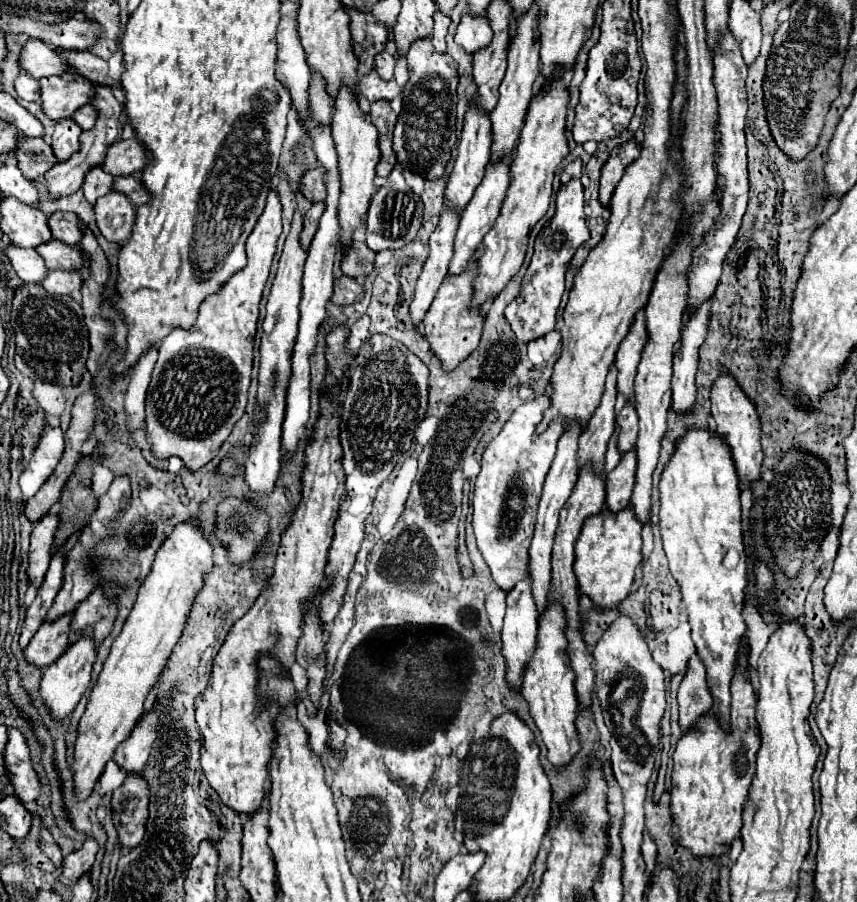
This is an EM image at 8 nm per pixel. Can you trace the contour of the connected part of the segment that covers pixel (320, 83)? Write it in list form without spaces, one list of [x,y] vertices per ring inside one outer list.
[[[318,74],[310,78],[310,110],[318,122],[328,124],[332,118],[332,98],[324,92],[324,80]]]

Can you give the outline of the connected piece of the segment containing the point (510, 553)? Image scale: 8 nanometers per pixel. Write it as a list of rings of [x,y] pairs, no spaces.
[[[546,388],[546,394],[518,406],[502,432],[488,444],[474,486],[474,534],[494,582],[504,592],[510,592],[516,582],[526,576],[528,546],[534,534],[542,484],[554,460],[556,442],[564,432],[560,418],[556,418],[546,432],[536,434],[544,410],[550,408],[548,390],[550,388]]]

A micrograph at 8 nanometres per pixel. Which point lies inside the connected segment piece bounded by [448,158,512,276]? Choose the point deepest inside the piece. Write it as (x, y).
(478, 218)

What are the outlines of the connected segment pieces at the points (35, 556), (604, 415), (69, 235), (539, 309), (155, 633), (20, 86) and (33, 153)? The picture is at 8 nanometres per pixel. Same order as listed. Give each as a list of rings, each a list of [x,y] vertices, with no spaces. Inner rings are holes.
[[[46,514],[40,522],[34,524],[34,530],[30,534],[30,552],[28,552],[28,582],[32,586],[40,586],[44,580],[44,574],[50,564],[50,548],[54,540],[54,532],[58,528],[56,514]]]
[[[616,366],[610,368],[606,378],[606,390],[602,394],[602,402],[596,408],[594,416],[588,422],[588,428],[580,436],[580,470],[592,462],[592,466],[600,466],[604,462],[604,450],[608,446],[610,436],[614,434],[614,402],[616,402]]]
[[[54,212],[48,218],[48,228],[56,240],[68,246],[76,246],[80,242],[80,220],[72,212]]]
[[[570,180],[562,184],[556,194],[556,214],[550,224],[540,232],[534,246],[534,256],[524,274],[520,294],[506,306],[504,316],[512,326],[520,342],[530,342],[542,338],[556,326],[556,312],[564,294],[564,274],[574,256],[576,248],[590,238],[586,220],[584,220],[584,188],[580,180]]]
[[[194,520],[178,524],[168,536],[168,540],[164,542],[164,546],[158,550],[152,566],[152,574],[142,582],[138,600],[120,636],[112,644],[104,668],[90,692],[86,712],[80,718],[78,738],[74,742],[74,762],[72,762],[74,794],[80,800],[86,800],[92,794],[94,784],[98,782],[106,762],[112,756],[118,768],[124,770],[128,776],[142,772],[152,742],[156,740],[158,714],[150,710],[140,722],[138,718],[144,712],[146,696],[156,684],[174,644],[180,640],[180,632],[184,628],[184,622],[188,620],[192,600],[196,592],[202,588],[204,574],[210,570],[212,570],[212,546],[204,538],[198,524]]]
[[[20,72],[18,78],[14,80],[14,88],[18,98],[28,100],[28,102],[36,102],[40,98],[40,86],[38,80],[34,80],[32,76],[28,76],[26,72]]]
[[[18,134],[14,156],[18,160],[18,168],[28,180],[40,178],[56,164],[52,148],[44,138],[24,138]]]

